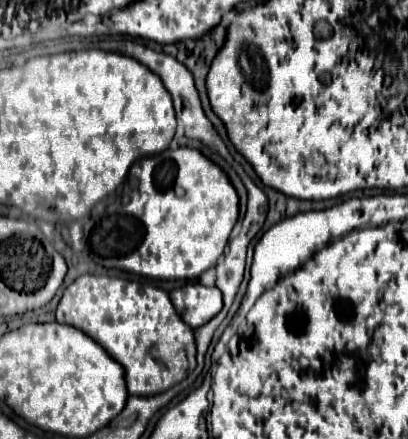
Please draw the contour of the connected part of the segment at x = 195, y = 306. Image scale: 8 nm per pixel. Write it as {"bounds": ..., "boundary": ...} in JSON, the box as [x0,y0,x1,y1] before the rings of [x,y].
{"bounds":[170,283,222,329],"boundary":[[[200,283],[184,285],[170,293],[170,299],[184,323],[190,329],[198,329],[208,323],[222,309],[222,295],[216,287],[204,287]]]}

